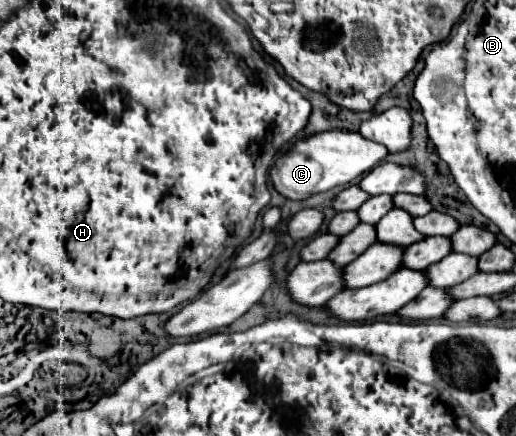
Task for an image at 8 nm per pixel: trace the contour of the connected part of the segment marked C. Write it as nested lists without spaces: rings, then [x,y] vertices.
[[[325,131],[297,141],[283,157],[277,159],[269,176],[274,188],[287,199],[307,199],[313,193],[329,191],[337,185],[347,185],[355,181],[359,175],[371,171],[377,163],[381,163],[387,153],[389,151],[385,145],[367,141],[359,133]]]

